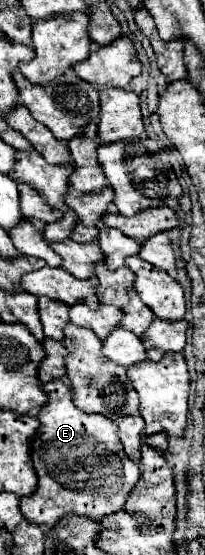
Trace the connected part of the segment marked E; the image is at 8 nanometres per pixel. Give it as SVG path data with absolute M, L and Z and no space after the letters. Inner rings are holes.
M50 381L44 385L44 391L50 401L38 413L40 427L32 441L38 489L20 499L22 515L32 525L54 529L68 515L98 521L104 515L120 511L140 479L140 469L126 457L118 439L118 425L104 415L78 411L72 401L72 389L64 381Z

